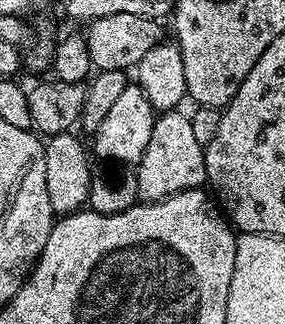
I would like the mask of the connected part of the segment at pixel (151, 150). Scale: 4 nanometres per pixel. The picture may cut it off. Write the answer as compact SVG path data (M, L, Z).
M173 109L156 115L156 124L150 133L150 145L146 145L146 153L142 153L135 168L141 200L165 199L175 191L195 191L205 186L208 177L204 160L205 144L194 138L191 118L182 112Z

